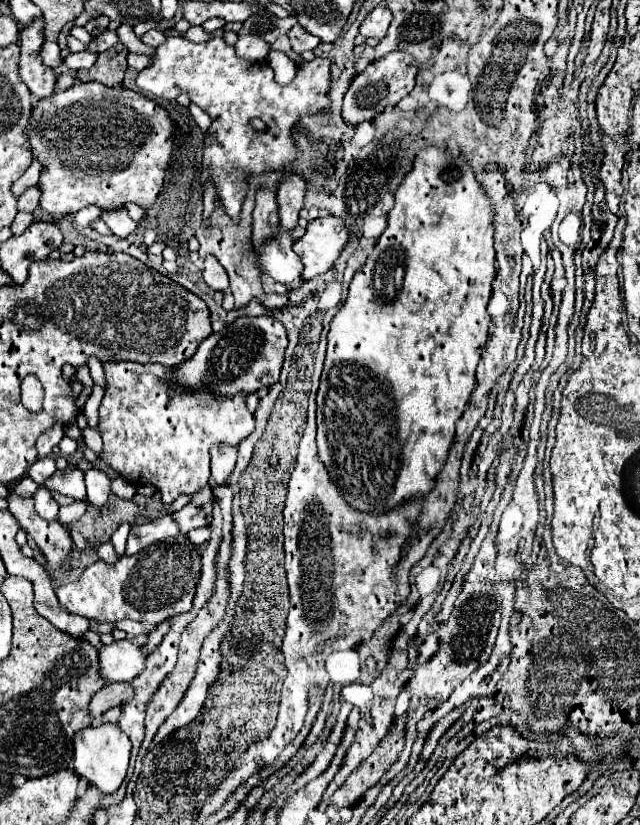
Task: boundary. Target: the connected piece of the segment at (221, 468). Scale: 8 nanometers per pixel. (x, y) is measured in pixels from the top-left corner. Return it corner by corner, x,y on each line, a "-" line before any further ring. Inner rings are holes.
212,447
212,479
218,485
224,485
228,475
236,465
236,447

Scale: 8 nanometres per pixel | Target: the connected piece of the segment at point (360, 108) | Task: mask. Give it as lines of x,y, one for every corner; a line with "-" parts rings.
394,51
382,59
376,59
362,73
356,75
350,89
346,91
344,105
342,105
342,117
354,125
376,117
386,107
396,105
402,97
406,97
414,89
416,75
418,75
418,65
414,57
408,55
408,51

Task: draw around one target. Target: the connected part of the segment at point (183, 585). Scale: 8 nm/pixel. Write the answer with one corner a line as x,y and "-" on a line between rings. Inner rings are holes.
178,535
176,539
166,539
164,543
156,543
152,547
146,547
138,551
136,555
124,555
118,559
116,565
106,565
104,561
96,561
90,565
82,577
74,583
62,585
56,589
56,597
60,605
74,615
82,615
86,619
94,619
98,623
116,623
122,619
134,619
146,627
156,627
162,621
178,615
188,613
192,609
192,601
196,595
196,585
200,581
200,553
196,545
190,541
188,535

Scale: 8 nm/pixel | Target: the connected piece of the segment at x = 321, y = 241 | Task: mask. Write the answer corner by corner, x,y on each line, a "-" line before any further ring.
334,215
308,223
304,237
294,243
294,251
304,263
302,279
308,281
326,273
348,243
350,229
342,223
342,219
336,219

